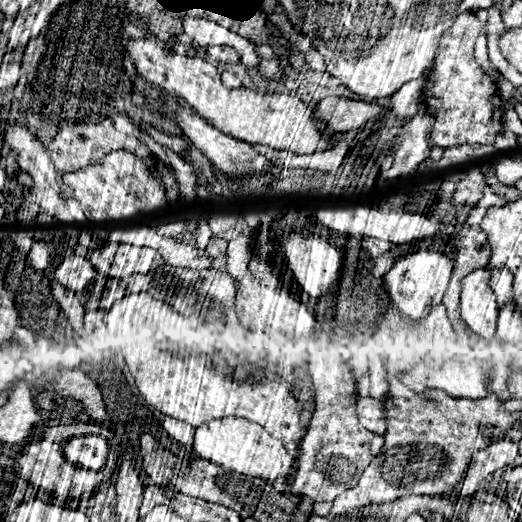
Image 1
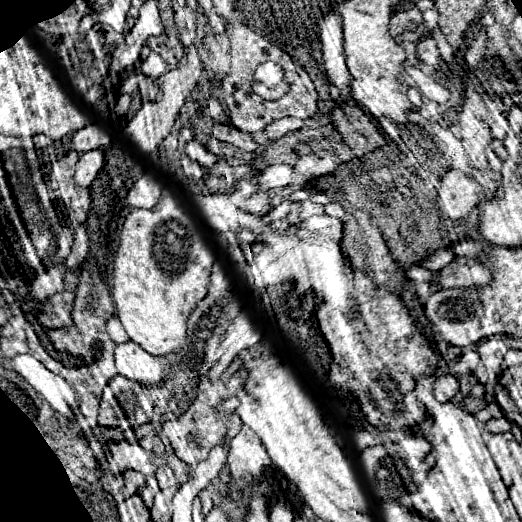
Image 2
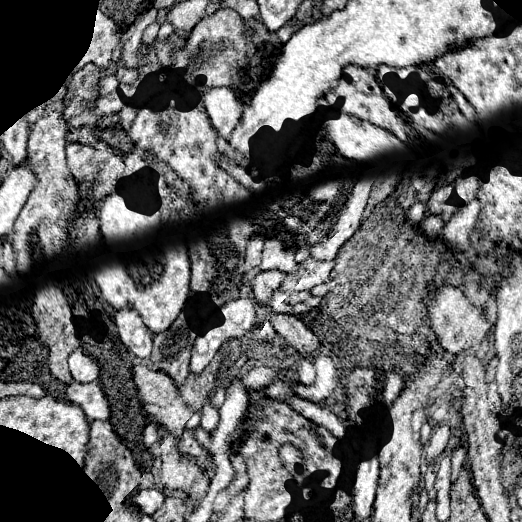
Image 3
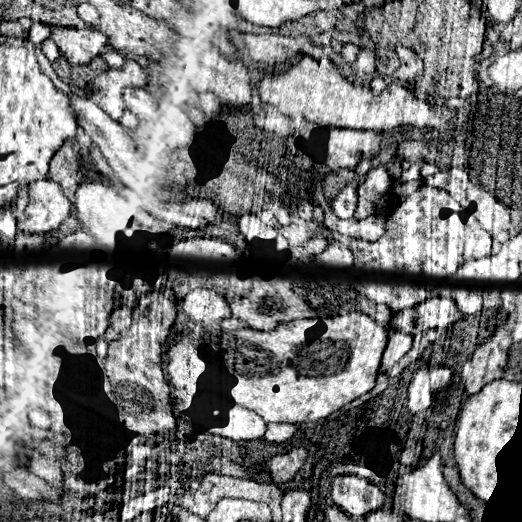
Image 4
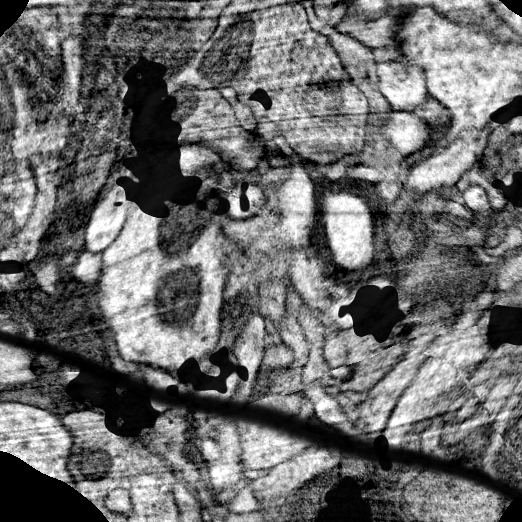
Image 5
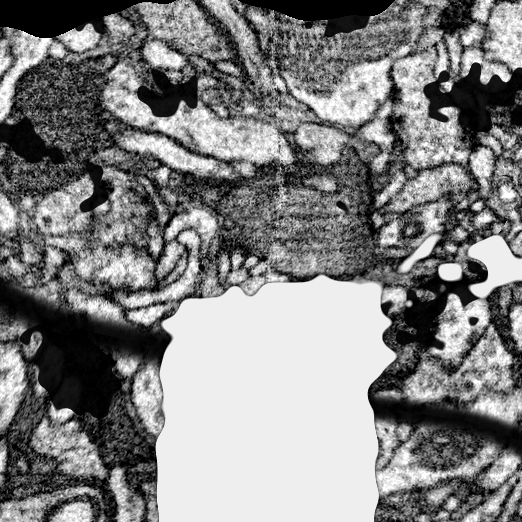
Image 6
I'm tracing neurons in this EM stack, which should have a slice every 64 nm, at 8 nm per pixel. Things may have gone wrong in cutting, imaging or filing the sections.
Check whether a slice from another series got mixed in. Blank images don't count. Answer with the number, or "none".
none

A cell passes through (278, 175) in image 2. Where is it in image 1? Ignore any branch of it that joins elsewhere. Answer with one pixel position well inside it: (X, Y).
(203, 235)

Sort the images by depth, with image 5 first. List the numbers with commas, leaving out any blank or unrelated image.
5, 4, 1, 6, 3, 2

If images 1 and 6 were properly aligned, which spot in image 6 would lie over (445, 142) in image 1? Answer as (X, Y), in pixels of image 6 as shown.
(424, 162)

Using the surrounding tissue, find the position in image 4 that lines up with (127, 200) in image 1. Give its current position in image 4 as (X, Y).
(433, 233)

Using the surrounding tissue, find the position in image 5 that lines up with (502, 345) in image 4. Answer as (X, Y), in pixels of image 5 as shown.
(109, 446)

